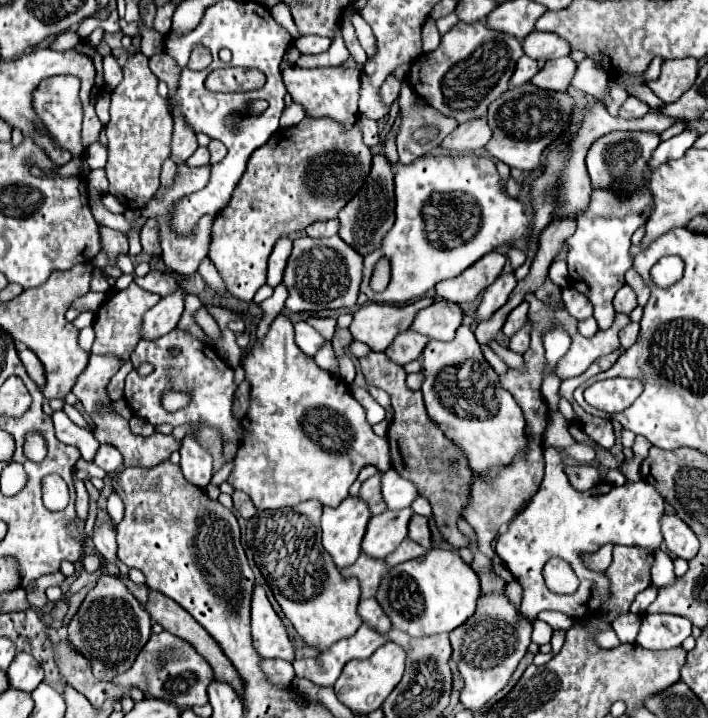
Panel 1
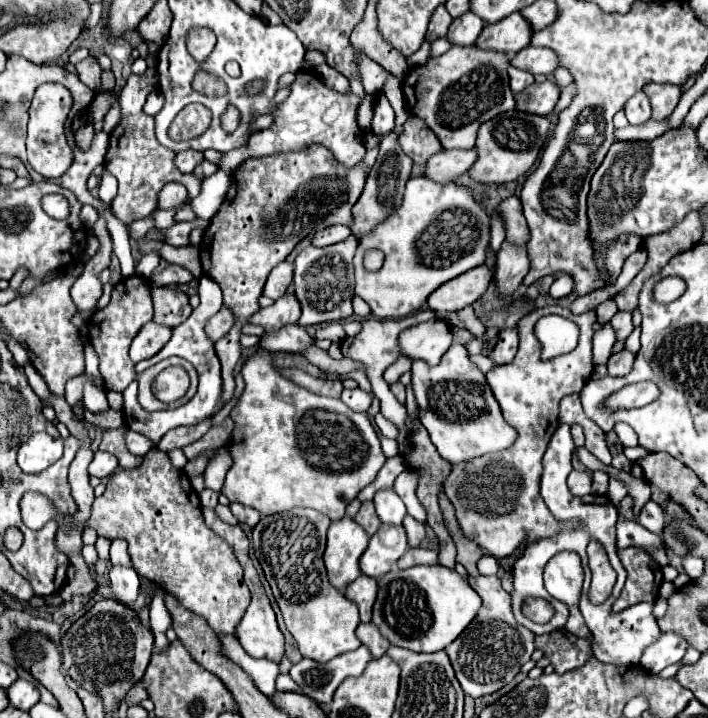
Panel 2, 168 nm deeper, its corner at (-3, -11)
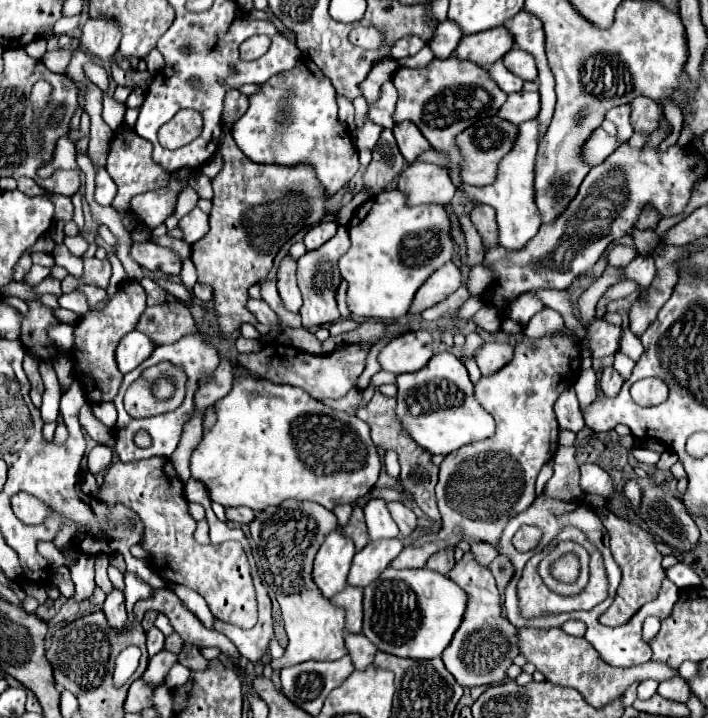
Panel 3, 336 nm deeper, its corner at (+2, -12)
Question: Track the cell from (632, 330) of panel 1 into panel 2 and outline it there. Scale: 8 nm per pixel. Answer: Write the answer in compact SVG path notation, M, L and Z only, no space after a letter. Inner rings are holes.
M622 349L618 355L612 355L612 357L608 359L608 363L606 363L608 375L610 375L610 377L624 377L624 375L628 375L630 369L632 369L634 357L636 357L636 355L630 353L630 351L626 351L626 349Z

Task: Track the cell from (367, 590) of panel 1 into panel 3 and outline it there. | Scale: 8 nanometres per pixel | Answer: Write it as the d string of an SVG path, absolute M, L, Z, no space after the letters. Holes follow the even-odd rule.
M347 586L343 592L333 596L331 602L345 608L345 612L347 612L345 630L353 632L353 634L361 632L361 626L363 626L363 590Z

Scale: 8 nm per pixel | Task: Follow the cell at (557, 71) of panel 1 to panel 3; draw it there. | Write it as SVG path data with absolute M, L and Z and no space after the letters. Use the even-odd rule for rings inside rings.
M521 90L521 92L509 94L507 102L499 110L499 116L503 120L513 122L513 124L521 124L521 122L533 120L539 110L541 110L539 92L525 92L525 90Z

